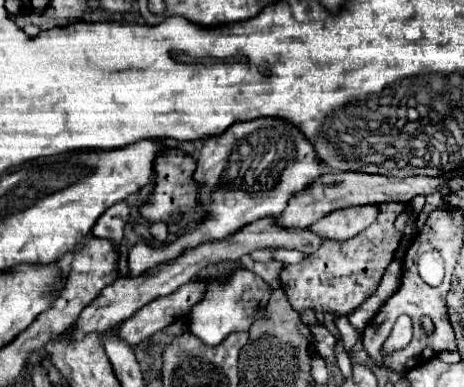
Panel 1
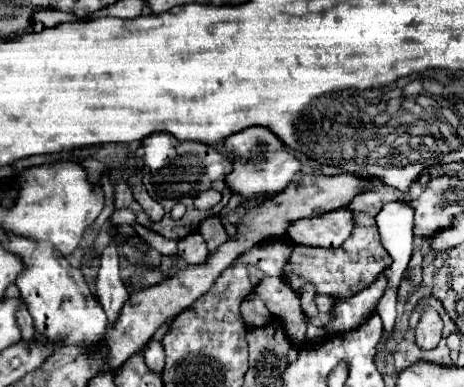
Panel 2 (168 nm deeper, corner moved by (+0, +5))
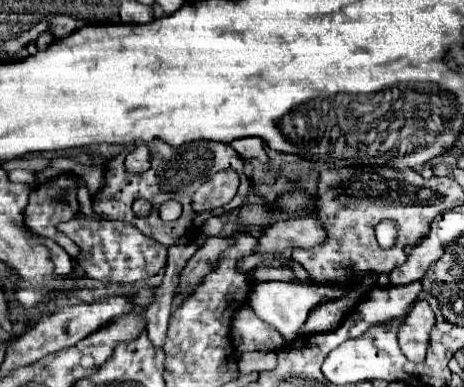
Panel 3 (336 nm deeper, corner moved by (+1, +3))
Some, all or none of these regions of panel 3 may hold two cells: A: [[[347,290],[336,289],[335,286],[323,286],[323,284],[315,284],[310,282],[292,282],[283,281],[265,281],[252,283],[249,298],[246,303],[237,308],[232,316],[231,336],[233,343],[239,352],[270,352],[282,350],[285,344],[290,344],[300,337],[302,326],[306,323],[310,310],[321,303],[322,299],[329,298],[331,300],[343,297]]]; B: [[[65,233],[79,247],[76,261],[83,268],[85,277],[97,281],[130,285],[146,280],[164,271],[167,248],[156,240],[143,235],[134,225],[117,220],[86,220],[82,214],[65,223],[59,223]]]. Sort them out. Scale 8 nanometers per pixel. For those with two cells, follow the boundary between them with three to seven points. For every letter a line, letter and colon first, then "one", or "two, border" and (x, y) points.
A: two, border (245, 303), (259, 318), (270, 324), (285, 343)
B: one

